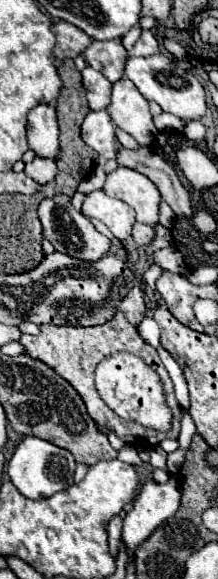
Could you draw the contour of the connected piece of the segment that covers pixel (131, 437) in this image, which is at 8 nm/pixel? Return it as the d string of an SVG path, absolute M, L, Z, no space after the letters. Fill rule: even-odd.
M116 313L116 317L104 325L96 325L96 327L58 327L58 325L40 325L40 333L38 335L22 335L20 337L20 343L24 345L24 355L32 357L32 359L38 359L42 363L46 363L48 367L52 367L58 375L66 377L68 383L74 385L74 389L78 391L78 395L84 399L86 407L88 407L88 415L95 422L97 428L104 435L108 435L110 431L116 433L124 443L128 445L134 445L134 447L140 447L140 449L152 449L156 447L160 441L164 439L176 439L178 433L180 433L180 405L174 397L174 385L172 385L172 379L168 377L160 357L158 357L158 351L154 347L150 347L140 335L138 335L138 329L134 325L130 325L126 321L126 317L122 313ZM118 351L128 351L128 353L134 353L138 357L142 357L146 363L152 365L152 369L160 375L162 379L162 385L164 385L164 395L166 395L166 401L168 405L172 407L174 411L174 427L168 431L168 433L152 433L152 429L144 429L142 425L132 425L132 421L120 421L120 417L112 411L98 397L96 393L96 387L94 387L94 381L92 381L92 373L96 369L96 365L100 363L108 355L112 353L118 353Z

